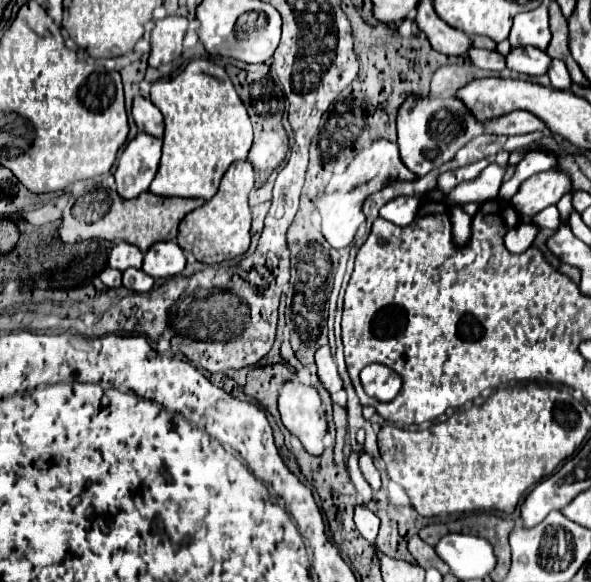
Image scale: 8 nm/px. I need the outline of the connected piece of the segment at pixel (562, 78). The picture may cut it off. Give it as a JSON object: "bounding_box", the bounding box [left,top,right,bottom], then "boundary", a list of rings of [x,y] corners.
{"bounding_box":[549,60,571,90],"boundary":[[[553,60],[553,70],[549,70],[549,78],[551,78],[551,86],[557,90],[571,90],[571,76],[567,72],[565,62],[557,62]]]}

